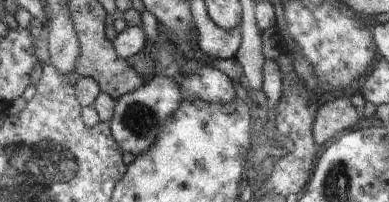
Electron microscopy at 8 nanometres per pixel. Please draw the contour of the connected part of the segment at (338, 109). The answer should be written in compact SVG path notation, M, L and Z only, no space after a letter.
M342 97L324 103L319 108L314 128L318 145L324 145L330 137L336 135L336 131L350 129L356 121L358 121L356 109Z

